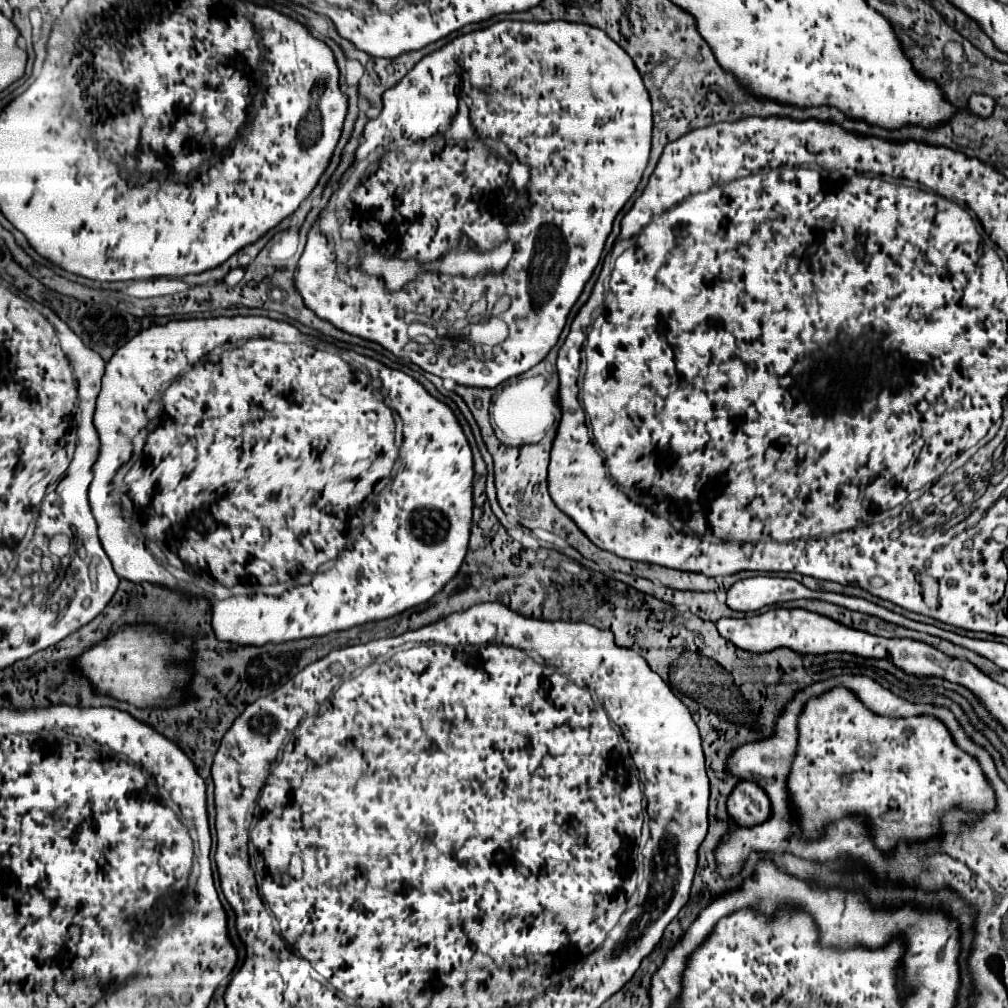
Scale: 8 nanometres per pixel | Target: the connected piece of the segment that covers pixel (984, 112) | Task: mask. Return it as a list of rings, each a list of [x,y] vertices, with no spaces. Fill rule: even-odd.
[[[971,95],[971,99],[969,99],[969,109],[981,117],[989,117],[993,111],[993,105],[995,105],[995,101],[987,95]]]

